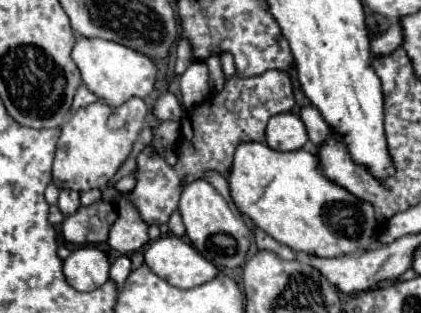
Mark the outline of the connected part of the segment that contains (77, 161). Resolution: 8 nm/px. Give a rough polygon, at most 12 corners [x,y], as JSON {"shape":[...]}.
{"shape":[[147,104],[79,108],[61,130],[53,184],[103,188],[129,156]]}

